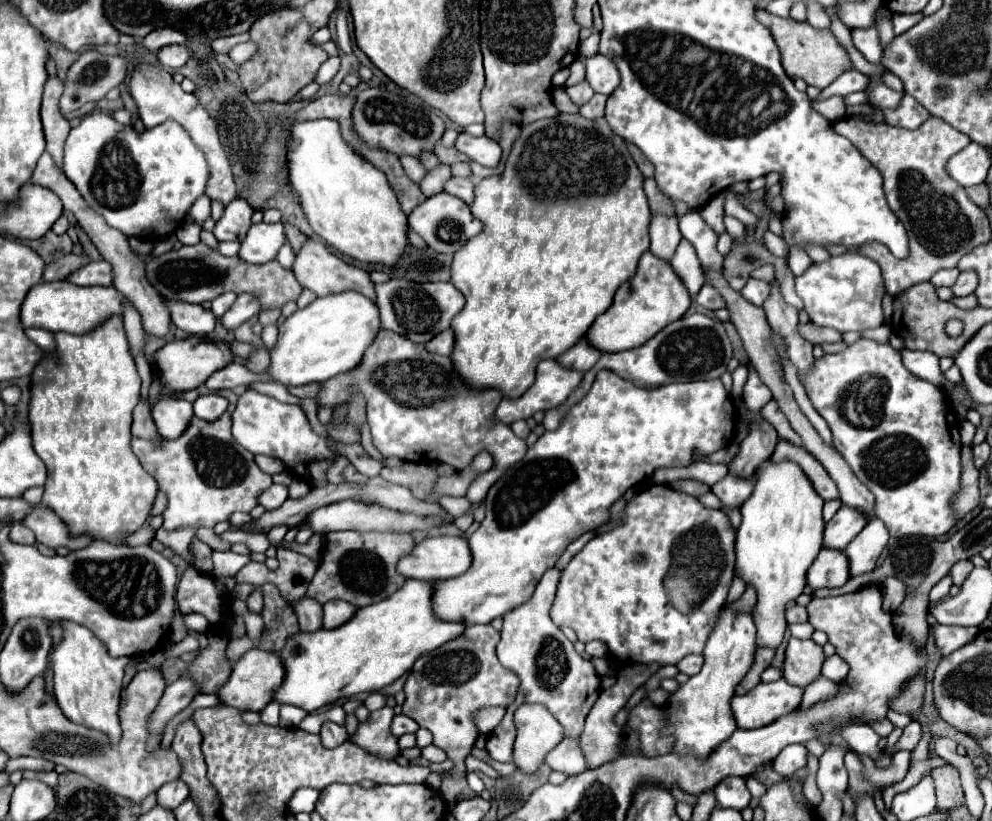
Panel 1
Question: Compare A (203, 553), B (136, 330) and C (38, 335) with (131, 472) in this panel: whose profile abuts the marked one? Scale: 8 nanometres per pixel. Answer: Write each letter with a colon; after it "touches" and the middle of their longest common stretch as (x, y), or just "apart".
A: apart
B: touches (132, 356)
C: touches (54, 346)

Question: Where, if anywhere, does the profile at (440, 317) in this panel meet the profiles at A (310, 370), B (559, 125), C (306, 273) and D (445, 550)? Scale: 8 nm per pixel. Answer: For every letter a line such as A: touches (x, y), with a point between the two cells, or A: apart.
A: touches (379, 314)
B: touches (464, 300)
C: touches (375, 293)
D: apart

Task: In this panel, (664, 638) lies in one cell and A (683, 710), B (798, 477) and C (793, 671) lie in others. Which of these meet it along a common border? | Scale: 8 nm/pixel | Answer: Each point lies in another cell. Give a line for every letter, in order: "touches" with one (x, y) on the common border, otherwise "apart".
A: touches (712, 628)
B: touches (734, 551)
C: apart

